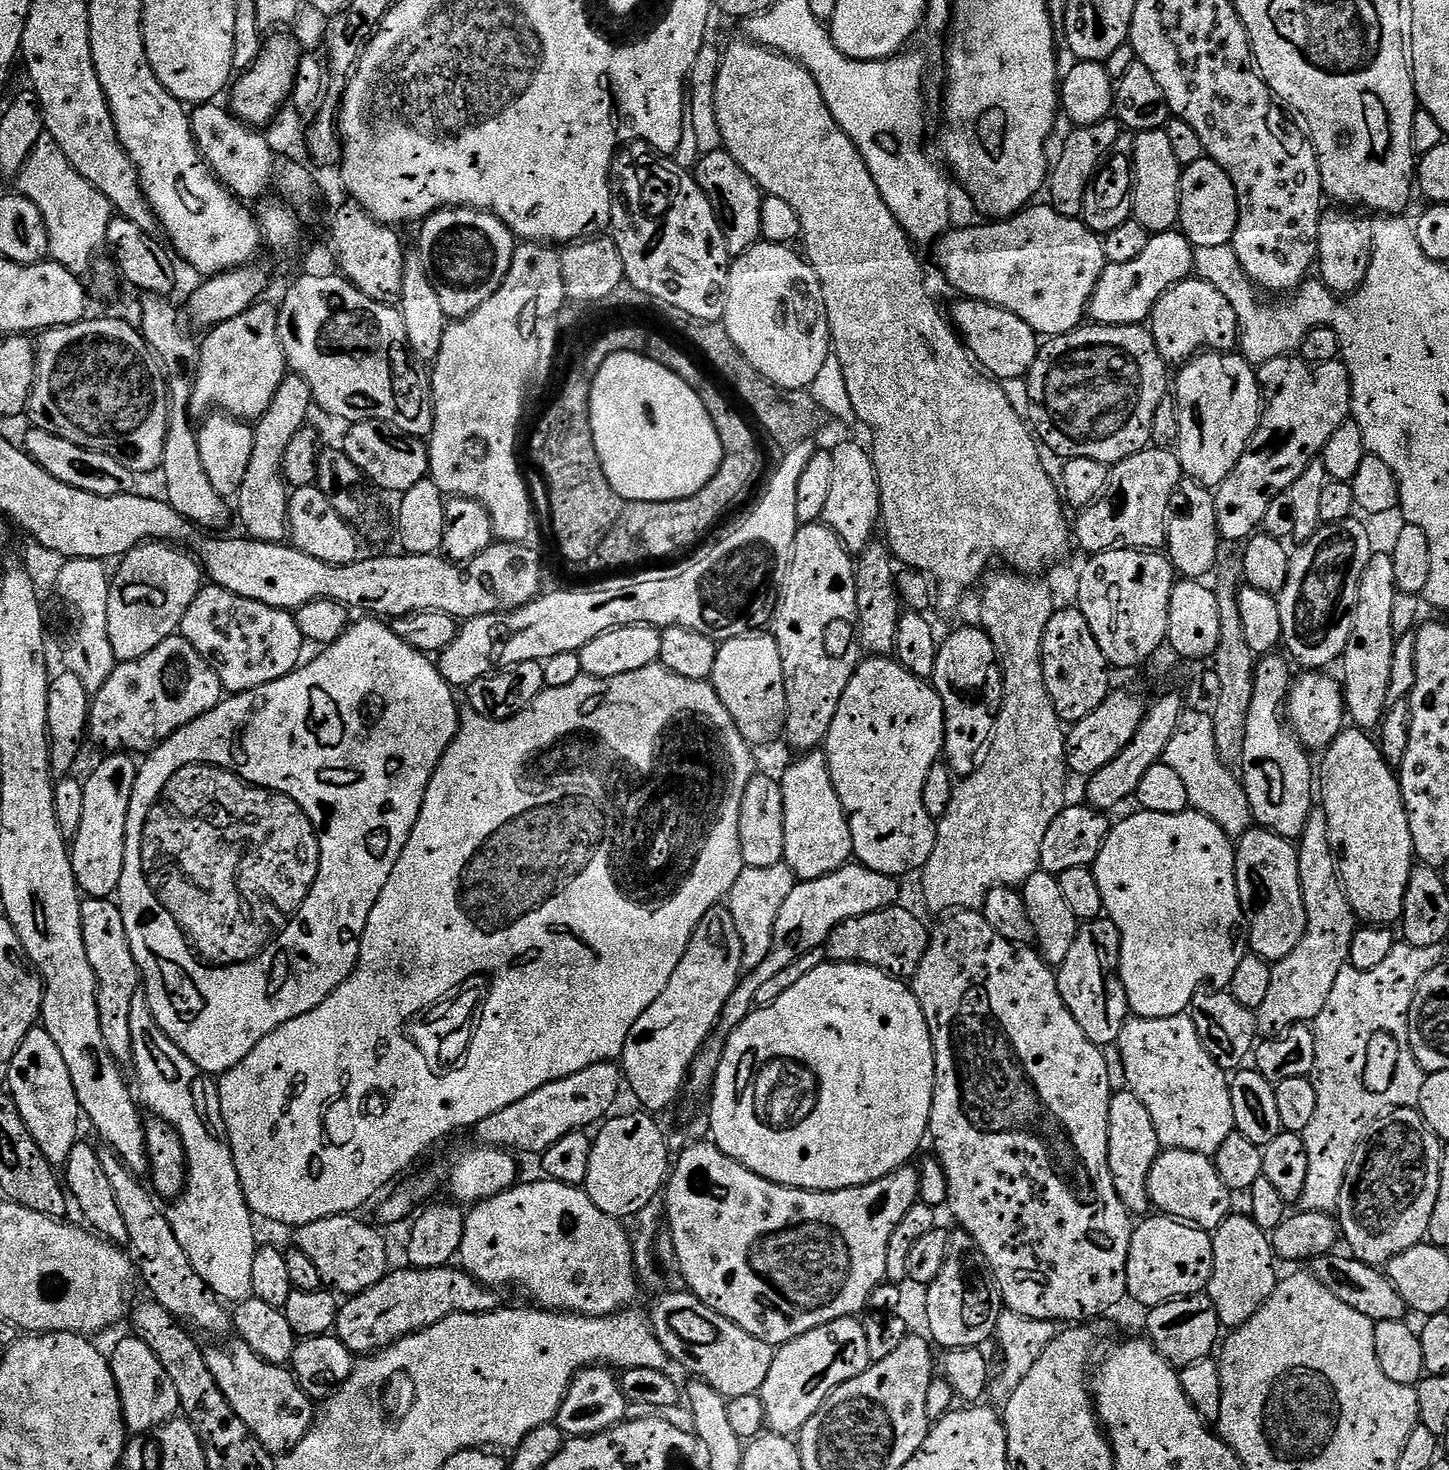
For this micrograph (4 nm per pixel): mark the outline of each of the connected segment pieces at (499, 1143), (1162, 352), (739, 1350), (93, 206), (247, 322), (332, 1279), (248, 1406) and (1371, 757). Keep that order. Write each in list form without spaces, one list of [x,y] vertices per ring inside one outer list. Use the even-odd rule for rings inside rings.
[[[619,1063],[586,1066],[586,1070],[578,1070],[578,1074],[558,1078],[558,1082],[550,1082],[534,1090],[534,1094],[526,1094],[526,1098],[506,1106],[506,1110],[498,1110],[498,1114],[482,1118],[482,1122],[475,1126],[474,1135],[479,1143],[488,1148],[521,1148],[524,1152],[543,1154],[547,1148],[554,1146],[554,1142],[558,1142],[558,1138],[566,1138],[566,1134],[571,1132],[591,1129],[591,1124],[599,1125],[613,1111],[611,1108],[616,1104],[620,1084],[622,1088],[622,1068]]]
[[[1199,278],[1186,279],[1158,298],[1150,317],[1150,331],[1158,346],[1158,354],[1168,366],[1183,365],[1205,350],[1233,351],[1240,335],[1234,306],[1230,306],[1230,302],[1226,302],[1210,282]]]
[[[683,1291],[662,1297],[650,1311],[652,1328],[658,1342],[662,1342],[662,1350],[666,1350],[673,1365],[681,1364],[692,1372],[688,1374],[714,1386],[725,1398],[757,1395],[762,1382],[766,1382],[766,1374],[770,1374],[773,1345],[754,1338],[742,1326],[707,1308],[691,1291]]]
[[[47,134],[38,138],[38,146],[32,148],[30,158],[26,158],[22,170],[15,176],[14,184],[19,195],[42,210],[48,231],[49,257],[75,276],[87,277],[92,259],[108,244],[106,230],[114,215],[112,203],[90,182],[86,182],[74,166],[70,166],[58,142]]]
[[[257,302],[242,314],[238,314],[238,318],[230,318],[230,322],[222,322],[205,335],[208,337],[204,341],[202,339],[199,341],[192,385],[193,413],[208,414],[213,410],[223,410],[227,415],[235,416],[238,420],[255,422],[262,414],[266,414],[266,410],[270,410],[270,402],[274,402],[274,394],[278,394],[278,386],[282,386],[284,377],[289,375],[290,369],[280,341],[280,317],[277,305],[264,303]]]
[[[352,1214],[327,1216],[318,1222],[301,1224],[295,1229],[295,1247],[298,1247],[314,1262],[318,1274],[322,1274],[322,1285],[345,1297],[357,1296],[374,1286],[388,1275],[388,1244],[368,1224],[355,1220]]]
[[[232,1338],[221,1348],[204,1348],[206,1366],[214,1374],[214,1382],[226,1394],[226,1402],[234,1406],[234,1414],[250,1426],[250,1430],[273,1454],[289,1452],[312,1429],[314,1400],[307,1396],[302,1386],[287,1367],[262,1359],[239,1338]]]
[[[1355,726],[1345,727],[1334,738],[1334,742],[1323,749],[1322,756],[1324,761],[1318,764],[1318,800],[1322,805],[1326,814],[1326,822],[1328,823],[1328,837],[1332,843],[1333,849],[1338,853],[1338,875],[1346,898],[1350,902],[1350,906],[1356,911],[1357,921],[1363,922],[1368,926],[1392,926],[1403,917],[1404,899],[1406,898],[1406,886],[1408,879],[1414,867],[1414,853],[1412,850],[1412,835],[1410,834],[1410,822],[1408,821],[1408,811],[1404,805],[1402,798],[1402,790],[1400,789],[1400,781],[1397,773],[1394,771],[1393,765],[1384,761],[1384,755],[1380,753],[1380,745],[1375,739],[1372,740],[1367,731],[1361,730]]]

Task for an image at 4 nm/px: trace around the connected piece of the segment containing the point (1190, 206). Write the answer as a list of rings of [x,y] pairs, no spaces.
[[[1207,158],[1187,165],[1180,174],[1180,218],[1178,221],[1179,231],[1190,241],[1193,249],[1202,246],[1226,246],[1231,244],[1234,238],[1234,230],[1240,221],[1240,207],[1234,190],[1234,182],[1214,161]]]

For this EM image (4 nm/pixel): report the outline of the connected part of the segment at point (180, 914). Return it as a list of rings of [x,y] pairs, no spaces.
[[[360,619],[364,620],[358,621],[357,624],[356,621],[349,623],[341,636],[323,650],[318,651],[320,653],[309,664],[308,661],[301,663],[300,667],[295,668],[290,674],[286,674],[274,682],[266,682],[266,686],[258,686],[249,692],[229,695],[221,700],[218,706],[214,706],[214,710],[194,718],[194,722],[190,722],[174,734],[170,734],[170,738],[160,741],[151,752],[143,757],[144,762],[142,760],[137,770],[137,780],[134,782],[133,796],[130,798],[129,814],[126,818],[125,865],[122,866],[121,882],[118,889],[120,913],[122,914],[122,922],[126,926],[126,938],[130,938],[130,950],[134,954],[134,962],[140,967],[143,991],[146,993],[148,1005],[158,1022],[158,1026],[176,1043],[178,1050],[182,1054],[186,1054],[186,1058],[190,1058],[190,1062],[194,1062],[194,1066],[200,1069],[201,1073],[223,1074],[230,1071],[238,1062],[242,1062],[242,1058],[246,1058],[246,1054],[250,1054],[250,1050],[254,1050],[254,1046],[258,1046],[258,1042],[262,1042],[262,1038],[274,1034],[274,1030],[278,1030],[278,1026],[282,1026],[302,1014],[310,1014],[310,1010],[314,1010],[314,1006],[322,1006],[322,1002],[326,1002],[326,998],[330,998],[333,990],[342,986],[342,982],[346,982],[346,978],[350,978],[350,974],[355,970],[358,962],[362,934],[366,930],[370,910],[374,906],[374,902],[378,902],[378,898],[414,830],[414,822],[418,822],[418,814],[422,810],[422,802],[426,798],[430,778],[435,774],[436,768],[440,765],[440,759],[444,756],[444,751],[450,746],[450,742],[454,742],[460,729],[461,709],[456,708],[457,693],[452,685],[446,682],[446,678],[442,678],[437,661],[431,655],[420,652],[414,646],[402,642],[402,638],[398,638],[398,634],[394,634],[394,630],[383,619]]]

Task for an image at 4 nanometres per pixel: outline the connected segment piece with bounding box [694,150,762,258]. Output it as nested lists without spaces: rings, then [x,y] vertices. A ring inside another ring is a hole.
[[[727,150],[719,152],[705,152],[699,157],[700,165],[694,168],[694,175],[700,189],[710,198],[716,216],[726,238],[729,257],[740,256],[747,248],[761,239],[760,234],[760,201],[762,193],[760,187],[738,166],[738,162]]]

